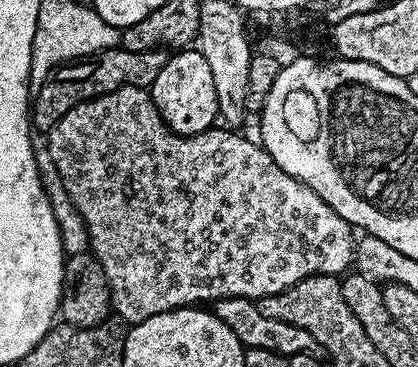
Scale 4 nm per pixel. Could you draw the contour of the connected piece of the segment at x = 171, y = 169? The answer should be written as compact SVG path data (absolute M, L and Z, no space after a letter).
M123 86L70 108L70 112L66 112L66 116L62 116L62 120L58 120L58 124L54 124L54 128L47 131L46 135L49 138L51 158L58 168L62 184L65 185L74 208L85 222L91 253L100 262L108 282L111 309L115 317L125 323L135 324L150 320L150 316L158 316L167 310L178 310L182 306L215 304L222 298L259 300L282 292L312 274L343 275L353 265L358 245L357 239L352 239L354 227L342 220L342 216L338 216L338 212L334 212L334 208L330 208L330 204L326 204L322 196L315 194L309 186L302 184L294 176L282 172L282 168L274 164L274 160L264 149L240 134L231 134L230 131L219 128L204 130L200 134L175 134L164 123L151 93L143 86Z

